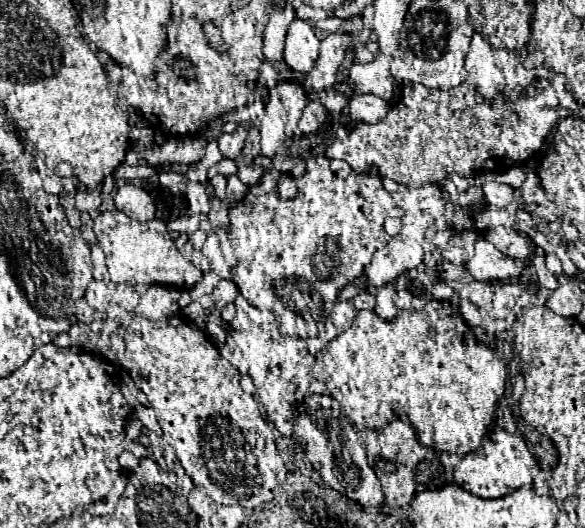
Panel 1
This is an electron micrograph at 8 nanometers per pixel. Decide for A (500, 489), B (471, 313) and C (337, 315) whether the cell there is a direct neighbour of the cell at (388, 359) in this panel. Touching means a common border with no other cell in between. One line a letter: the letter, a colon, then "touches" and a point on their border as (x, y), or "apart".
A: touches (477, 449)
B: touches (462, 317)
C: touches (343, 330)

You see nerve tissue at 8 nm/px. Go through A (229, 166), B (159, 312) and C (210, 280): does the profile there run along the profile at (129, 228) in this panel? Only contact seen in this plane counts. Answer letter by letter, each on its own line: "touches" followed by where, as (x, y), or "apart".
A: apart
B: touches (156, 284)
C: touches (197, 282)

